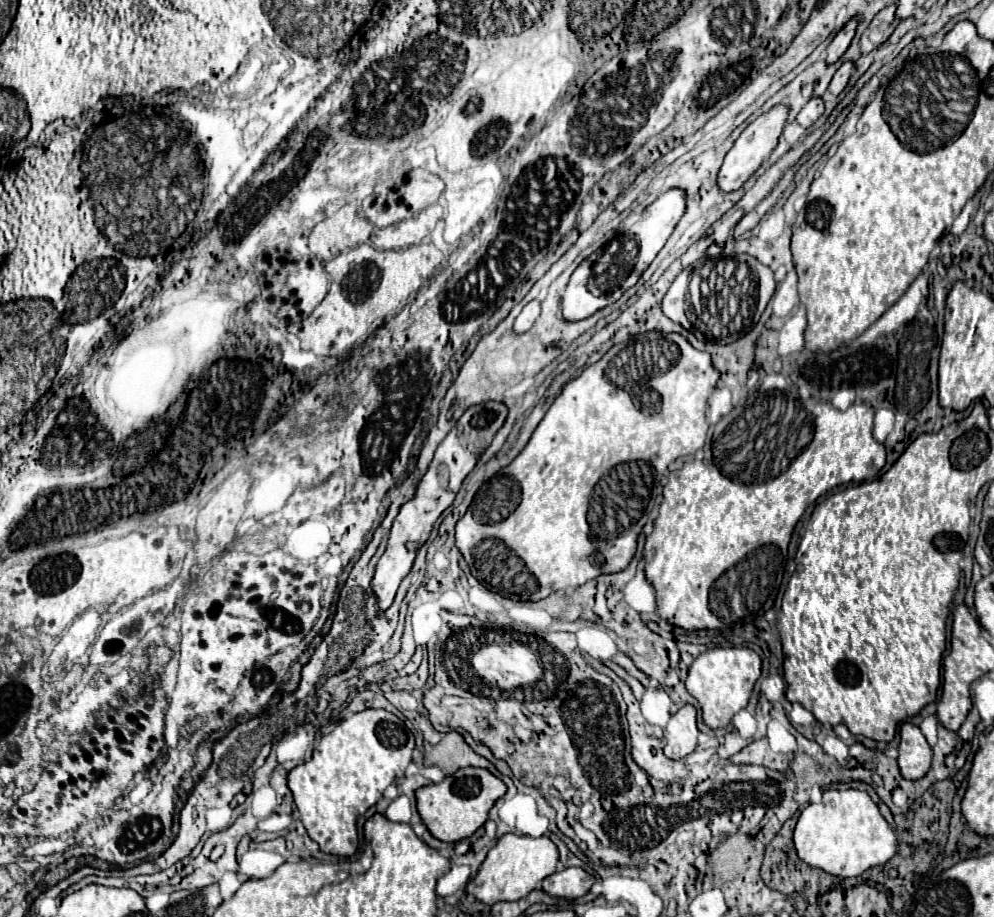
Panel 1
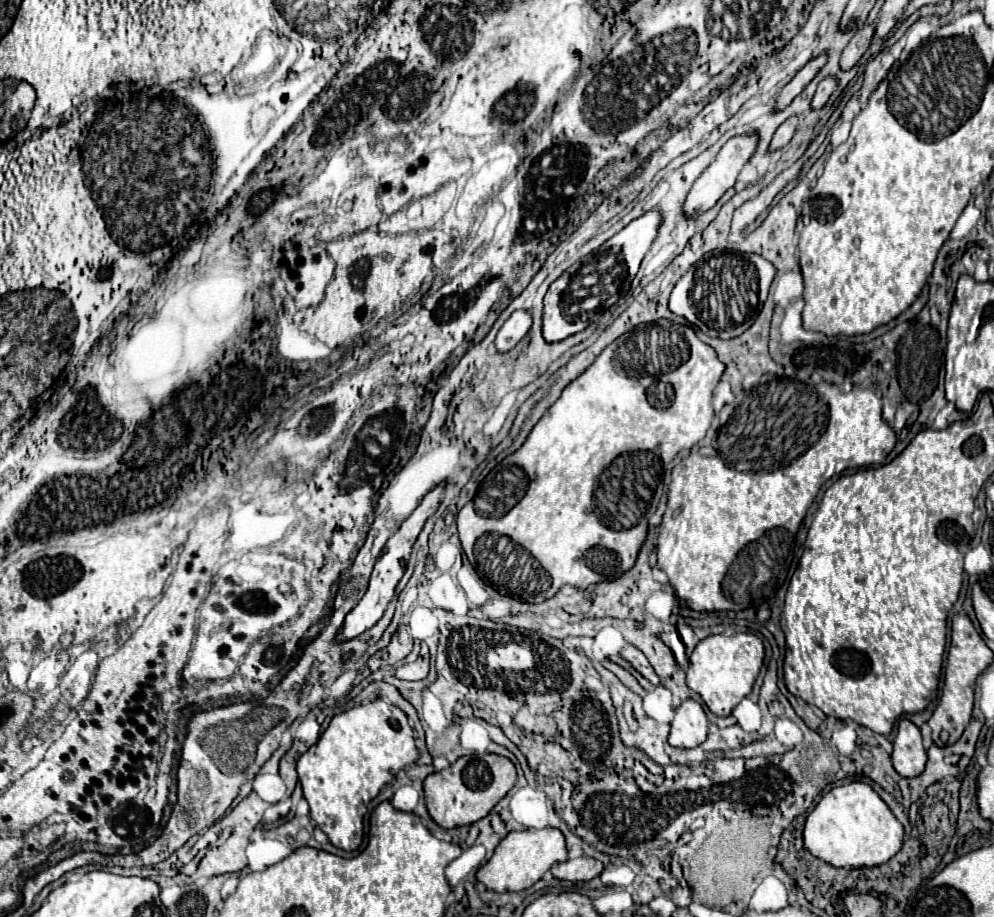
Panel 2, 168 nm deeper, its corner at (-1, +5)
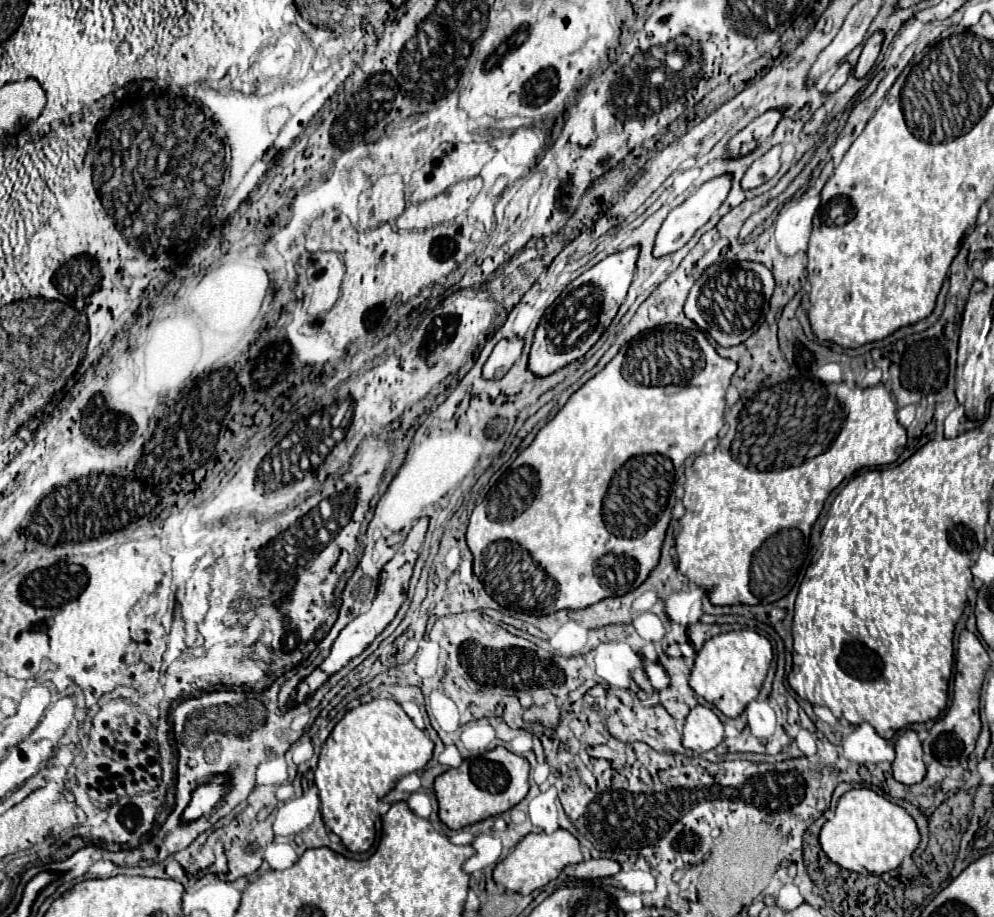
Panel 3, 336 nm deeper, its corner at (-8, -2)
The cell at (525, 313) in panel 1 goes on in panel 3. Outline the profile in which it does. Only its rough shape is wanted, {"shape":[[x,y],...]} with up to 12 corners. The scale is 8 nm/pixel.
{"shape":[[523,338],[499,340],[483,366],[489,380],[505,376],[523,352]]}

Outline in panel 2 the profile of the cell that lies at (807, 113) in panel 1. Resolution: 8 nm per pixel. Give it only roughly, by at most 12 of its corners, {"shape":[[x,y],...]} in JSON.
{"shape":[[798,117],[786,119],[774,133],[768,151],[782,149],[794,135]]}

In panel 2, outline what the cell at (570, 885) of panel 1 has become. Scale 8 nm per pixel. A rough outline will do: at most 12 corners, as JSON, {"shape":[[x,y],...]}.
{"shape":[[592,857],[568,859],[552,867],[564,881],[590,881],[604,865]]}

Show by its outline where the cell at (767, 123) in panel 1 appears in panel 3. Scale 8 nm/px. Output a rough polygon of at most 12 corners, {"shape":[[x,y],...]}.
{"shape":[[721,174],[665,218],[655,256],[683,248],[731,192]]}

